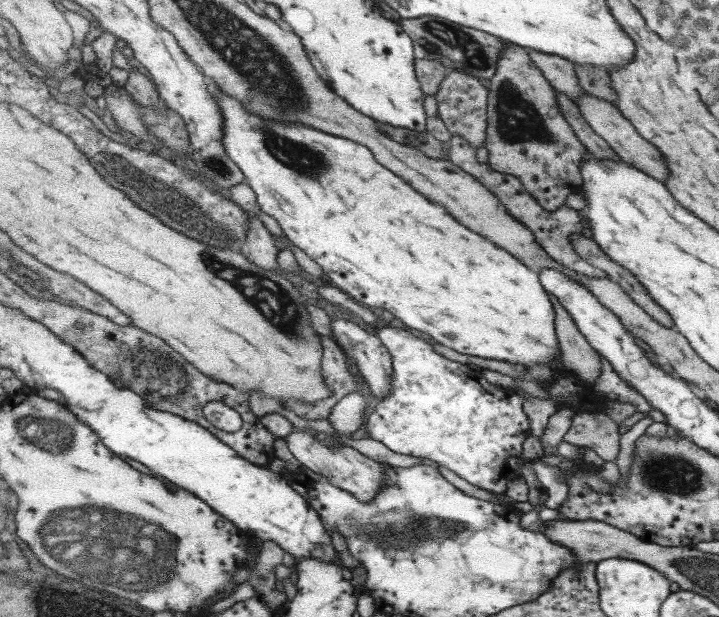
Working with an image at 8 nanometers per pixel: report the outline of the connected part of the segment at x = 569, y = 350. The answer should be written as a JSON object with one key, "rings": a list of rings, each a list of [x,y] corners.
{"rings":[[[552,292],[549,296],[556,307],[557,337],[563,348],[563,371],[579,375],[589,386],[601,376],[601,356],[587,340],[587,336],[579,330],[571,313],[561,304]]]}

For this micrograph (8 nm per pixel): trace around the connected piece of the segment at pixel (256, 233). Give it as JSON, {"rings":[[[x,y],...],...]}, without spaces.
{"rings":[[[248,213],[250,216],[250,231],[241,252],[252,260],[257,266],[265,270],[277,270],[279,268],[279,248],[271,236],[271,232],[263,226],[263,222],[257,215]]]}

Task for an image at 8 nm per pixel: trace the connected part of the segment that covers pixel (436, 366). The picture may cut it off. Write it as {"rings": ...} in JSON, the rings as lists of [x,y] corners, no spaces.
{"rings":[[[382,328],[378,332],[378,336],[381,338],[381,341],[384,342],[385,347],[389,348],[389,353],[392,354],[393,372],[395,372],[392,383],[395,388],[393,388],[393,396],[387,396],[383,402],[376,402],[372,406],[372,410],[369,412],[366,420],[367,432],[369,432],[370,438],[378,440],[387,446],[387,448],[399,454],[406,454],[419,459],[429,459],[449,469],[449,471],[457,474],[467,482],[479,488],[483,488],[483,490],[490,491],[491,493],[504,493],[505,490],[507,490],[507,486],[509,486],[509,482],[512,482],[515,478],[521,478],[521,468],[523,468],[523,466],[525,468],[529,467],[535,472],[534,474],[541,484],[542,492],[546,492],[548,495],[546,503],[544,504],[547,508],[552,508],[553,510],[558,509],[568,499],[570,485],[561,479],[561,470],[559,470],[558,466],[549,466],[549,464],[545,464],[545,462],[541,462],[539,459],[527,460],[527,458],[523,456],[523,442],[532,435],[532,421],[529,415],[524,411],[524,405],[525,402],[527,402],[525,401],[525,397],[519,396],[519,393],[511,389],[505,389],[499,385],[491,384],[492,382],[489,382],[481,373],[471,370],[467,364],[450,360],[443,354],[436,352],[436,349],[433,348],[429,342],[417,338],[415,334],[411,334],[411,332],[407,332],[407,330],[401,330],[401,328]]]}

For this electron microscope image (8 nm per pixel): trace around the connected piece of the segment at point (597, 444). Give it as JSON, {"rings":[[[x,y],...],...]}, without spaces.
{"rings":[[[578,412],[564,441],[577,447],[589,447],[604,461],[615,462],[621,450],[619,423],[605,412]]]}

